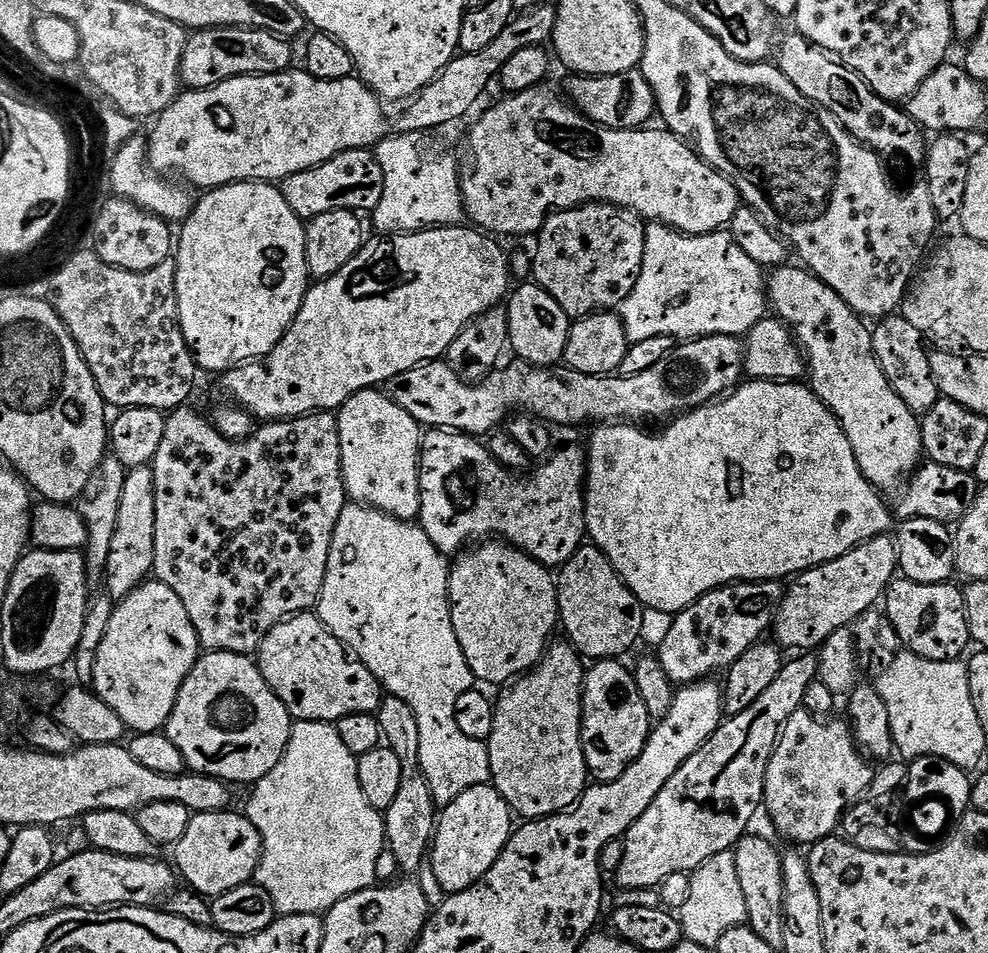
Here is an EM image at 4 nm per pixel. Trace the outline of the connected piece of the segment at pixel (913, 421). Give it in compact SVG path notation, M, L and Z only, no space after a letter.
M781 266L775 269L767 281L771 311L791 328L796 343L800 345L806 357L810 380L812 376L810 387L816 393L816 397L835 414L836 419L844 427L844 433L846 438L850 438L850 446L858 458L858 466L862 474L881 493L888 494L891 488L899 489L922 463L924 443L920 433L921 421L917 413L912 412L910 406L902 402L902 398L898 398L894 386L890 386L876 357L872 345L872 332L867 328L869 325L857 316L850 305L842 302L842 298L834 294L830 286L826 286L811 272L800 266L788 267Z

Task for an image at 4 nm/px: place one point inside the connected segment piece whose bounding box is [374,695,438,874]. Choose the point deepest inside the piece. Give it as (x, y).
(410, 825)

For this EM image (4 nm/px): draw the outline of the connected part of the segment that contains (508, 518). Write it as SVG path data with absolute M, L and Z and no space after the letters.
M428 430L423 433L420 441L420 514L418 523L420 529L426 534L426 538L430 538L430 542L434 542L434 546L446 558L455 557L457 554L463 553L464 548L468 544L468 540L476 540L475 542L484 542L489 538L499 538L501 541L507 542L513 548L518 548L525 552L527 556L533 556L537 562L544 565L549 570L559 569L561 566L578 551L585 543L586 529L584 526L584 490L586 487L586 452L583 447L580 448L576 444L568 444L565 448L560 448L551 453L541 463L541 468L533 474L529 480L515 480L513 473L509 469L503 468L499 462L492 457L487 447L477 437L469 436L463 432L454 432L451 430Z

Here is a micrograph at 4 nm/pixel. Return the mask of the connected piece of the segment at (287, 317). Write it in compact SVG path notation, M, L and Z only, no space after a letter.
M243 180L241 184L227 184L221 188L214 188L203 193L204 196L195 201L192 205L192 212L178 228L178 239L174 244L174 259L176 261L176 297L178 298L178 314L180 315L180 325L182 334L188 343L188 349L192 351L192 356L196 359L197 365L208 372L223 374L229 372L231 368L238 368L241 364L255 362L270 354L274 346L286 334L286 330L294 322L298 310L304 301L310 287L310 277L308 275L308 263L306 262L306 234L304 233L306 224L301 220L294 210L290 210L286 198L282 198L279 187L272 182L257 182L255 180Z

